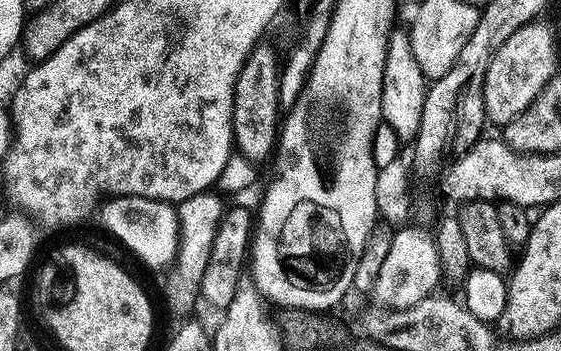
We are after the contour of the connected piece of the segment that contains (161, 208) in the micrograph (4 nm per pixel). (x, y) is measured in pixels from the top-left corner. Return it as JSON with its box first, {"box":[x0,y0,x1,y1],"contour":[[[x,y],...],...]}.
{"box":[101,195,178,271],"contour":[[[122,195],[111,198],[101,208],[101,211],[103,225],[144,266],[151,267],[154,271],[160,270],[161,267],[166,269],[171,266],[174,256],[178,253],[178,246],[174,244],[174,230],[178,228],[178,213],[171,204],[162,203],[158,199],[140,197],[139,195]]]}

